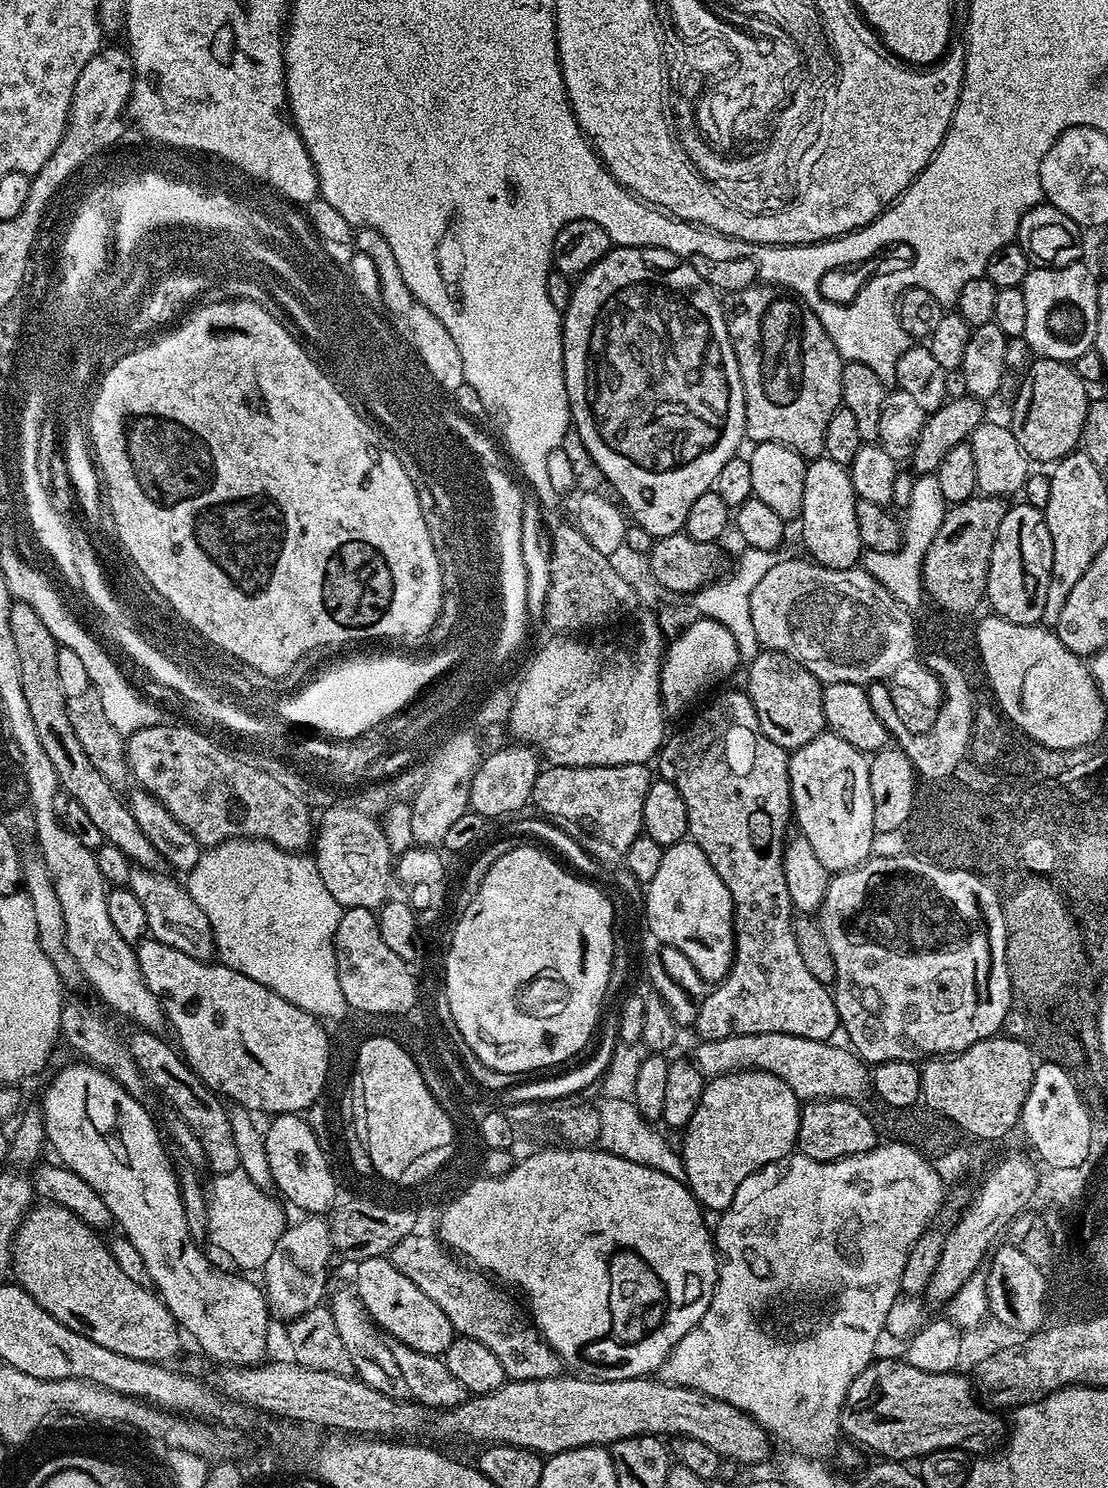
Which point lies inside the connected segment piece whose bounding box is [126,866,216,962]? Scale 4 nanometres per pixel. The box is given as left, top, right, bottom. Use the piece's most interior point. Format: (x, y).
(172, 917)

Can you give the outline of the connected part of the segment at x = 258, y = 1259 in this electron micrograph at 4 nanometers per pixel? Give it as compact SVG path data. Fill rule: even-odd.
M240 1167L213 1177L208 1193L208 1234L209 1243L224 1252L236 1265L239 1271L261 1271L274 1243L287 1228L288 1218L283 1208L270 1196L265 1189L254 1186L250 1176Z

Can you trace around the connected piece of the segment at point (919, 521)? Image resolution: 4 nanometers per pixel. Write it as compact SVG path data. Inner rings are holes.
M920 474L914 479L914 498L906 509L906 531L902 536L899 552L895 554L868 554L863 557L863 567L879 584L886 586L896 601L909 610L919 609L920 599L926 593L922 587L924 582L924 555L930 550L930 542L934 542L934 534L942 530L944 515L950 505L942 500L942 490L938 487L938 478L934 474Z

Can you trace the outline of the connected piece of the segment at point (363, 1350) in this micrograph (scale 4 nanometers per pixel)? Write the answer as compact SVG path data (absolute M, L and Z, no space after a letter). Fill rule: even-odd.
M340 1289L328 1298L328 1307L331 1310L334 1324L341 1335L342 1342L345 1343L346 1350L349 1351L350 1362L353 1373L357 1379L370 1386L372 1390L377 1390L380 1394L385 1394L388 1398L395 1400L406 1400L410 1398L409 1386L406 1378L400 1372L398 1362L394 1359L391 1345L378 1336L378 1330L372 1323L359 1297L351 1289Z

